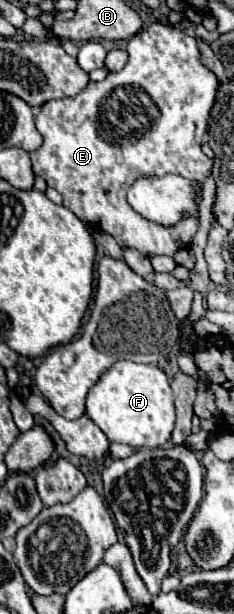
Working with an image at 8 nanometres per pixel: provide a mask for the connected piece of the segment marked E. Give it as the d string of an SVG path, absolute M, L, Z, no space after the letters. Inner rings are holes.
M155 20L143 32L135 34L127 44L127 52L129 62L121 72L109 72L103 82L89 82L87 88L75 98L49 100L41 106L35 124L43 136L43 146L31 152L33 172L63 196L65 208L69 208L83 222L111 234L119 246L137 248L145 256L173 256L177 250L191 246L193 236L199 230L199 218L181 218L177 226L161 226L141 218L141 214L137 214L127 204L125 194L137 178L181 174L183 178L203 186L203 182L211 176L213 160L207 158L201 152L201 146L195 142L195 114L211 112L217 94L217 78L199 62L199 48L195 38L185 32L171 30L159 20ZM139 88L151 98L149 104L139 96ZM103 128L109 128L109 136L103 132Z

